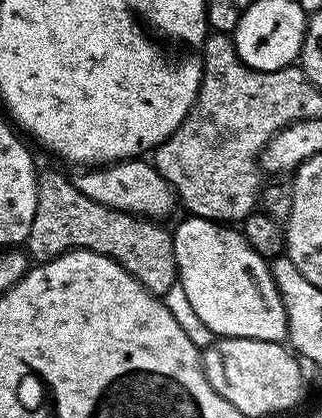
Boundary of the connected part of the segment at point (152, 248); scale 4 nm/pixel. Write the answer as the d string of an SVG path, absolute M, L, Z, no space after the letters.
M56 171L43 172L38 182L38 209L34 209L34 225L30 225L26 240L27 254L33 260L50 260L73 249L93 251L115 259L152 295L167 296L168 290L177 286L175 241L163 222L98 205L79 191L71 178L63 179Z

